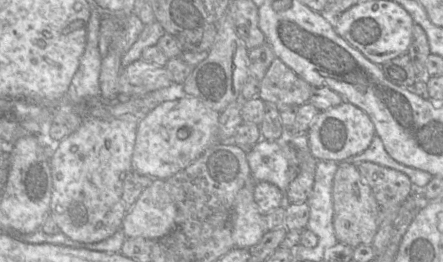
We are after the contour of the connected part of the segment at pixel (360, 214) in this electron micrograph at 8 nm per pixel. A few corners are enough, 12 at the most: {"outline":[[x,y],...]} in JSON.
{"outline":[[354,164],[333,179],[338,242],[371,245],[378,203]]}

